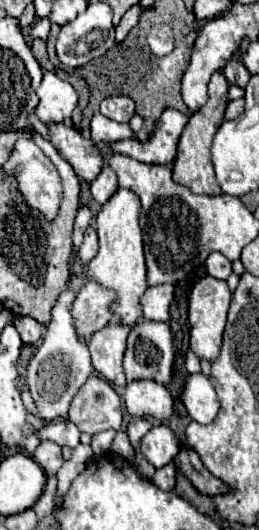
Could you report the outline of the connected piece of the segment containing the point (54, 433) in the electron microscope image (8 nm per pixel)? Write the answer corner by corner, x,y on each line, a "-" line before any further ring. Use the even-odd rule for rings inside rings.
67,421
67,423
55,423
55,425
43,425
43,427
35,427
35,425
25,425
23,427
23,437
31,437
31,435
37,435
39,439
51,439
55,443
59,443
61,447
63,445
69,445
69,447
77,447
79,441
77,441
77,427

